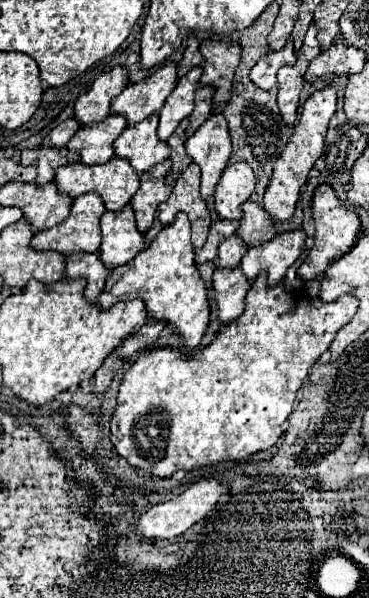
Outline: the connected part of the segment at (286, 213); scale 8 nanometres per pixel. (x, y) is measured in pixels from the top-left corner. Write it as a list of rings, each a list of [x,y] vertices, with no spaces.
[[[327,86],[327,88],[311,94],[309,100],[303,104],[303,112],[301,112],[299,122],[295,124],[295,132],[293,132],[289,144],[285,146],[283,154],[275,162],[271,184],[269,184],[267,192],[265,192],[265,212],[273,220],[287,222],[293,216],[295,204],[299,200],[299,190],[305,184],[309,170],[313,168],[313,164],[317,162],[317,158],[323,152],[323,142],[325,142],[327,126],[329,126],[331,116],[335,114],[335,108],[337,108],[337,92],[335,92],[335,86]]]

